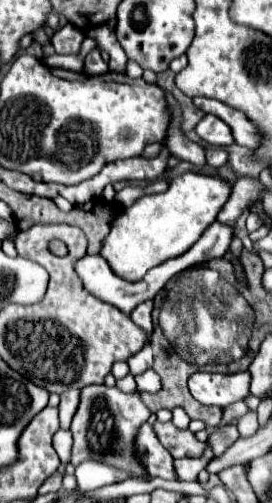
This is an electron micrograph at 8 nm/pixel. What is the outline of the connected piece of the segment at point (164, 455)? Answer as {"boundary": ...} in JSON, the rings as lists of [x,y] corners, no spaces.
{"boundary":[[[145,423],[135,439],[135,447],[139,449],[139,457],[143,457],[143,465],[147,465],[147,471],[151,477],[161,479],[173,479],[177,481],[177,473],[173,467],[171,453],[159,443],[159,439],[153,433],[153,427]]]}

